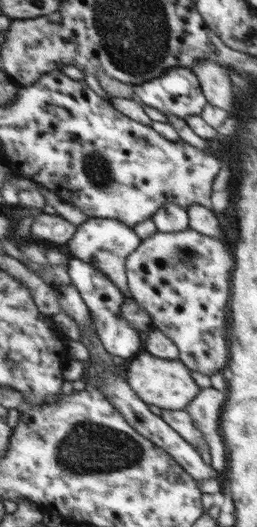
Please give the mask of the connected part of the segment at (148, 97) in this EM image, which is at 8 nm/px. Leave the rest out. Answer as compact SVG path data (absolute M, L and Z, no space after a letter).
M174 67L157 79L135 85L134 91L147 106L186 120L186 116L200 114L206 106L206 98L194 74L193 69Z

